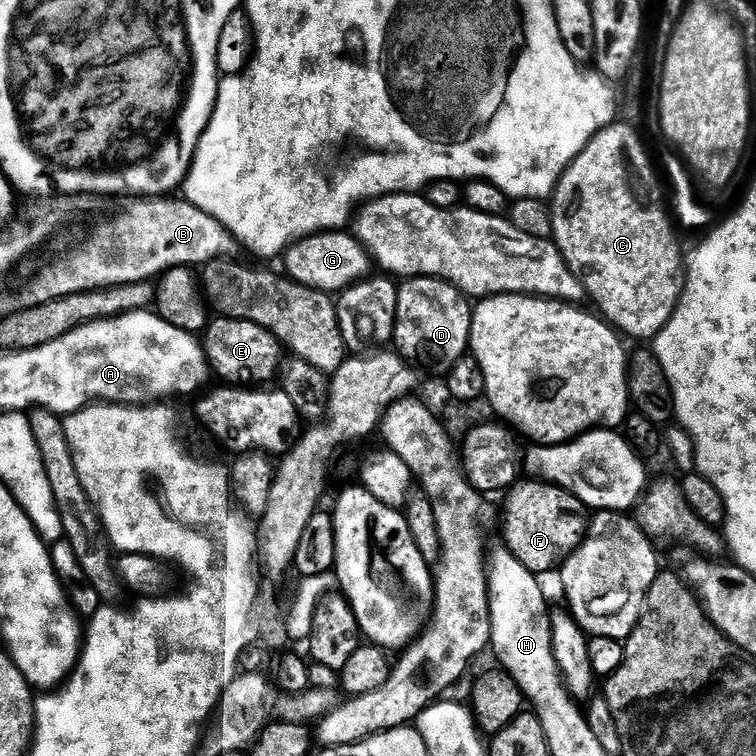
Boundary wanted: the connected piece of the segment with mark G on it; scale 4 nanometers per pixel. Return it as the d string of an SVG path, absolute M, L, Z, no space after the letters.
M344 230L318 232L314 236L303 237L288 245L283 253L283 271L299 284L308 288L317 288L320 292L340 294L349 285L359 281L365 275L364 259L369 259L370 253L355 235Z

